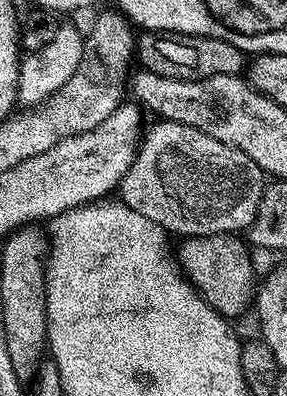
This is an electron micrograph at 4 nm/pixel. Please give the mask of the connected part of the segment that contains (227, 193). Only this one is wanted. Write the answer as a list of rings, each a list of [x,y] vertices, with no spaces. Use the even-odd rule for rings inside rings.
[[[156,120],[153,123],[149,130],[147,127],[143,131],[136,158],[120,181],[118,194],[123,202],[134,208],[134,212],[154,220],[173,235],[176,233],[197,238],[207,234],[247,231],[252,225],[266,185],[266,175],[258,168],[258,164],[254,164],[246,152],[222,144],[222,140],[214,140],[214,136],[206,136],[198,132],[198,128],[167,120]]]

